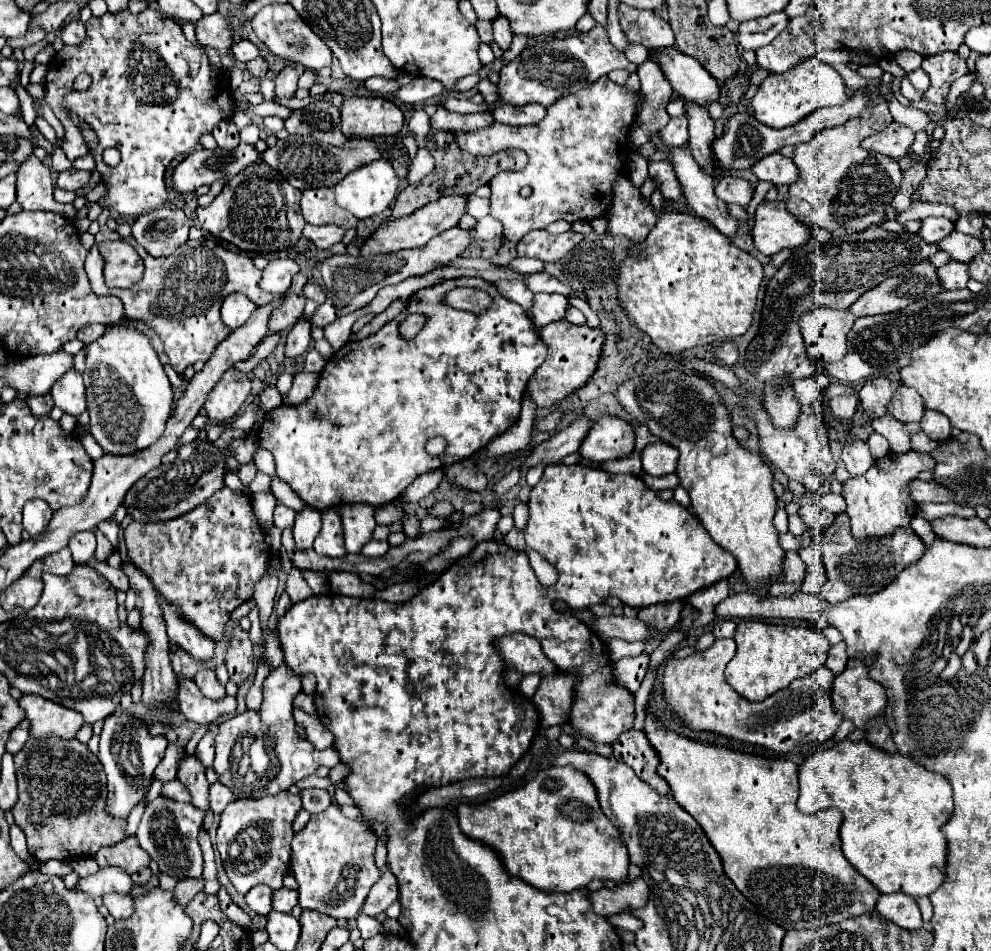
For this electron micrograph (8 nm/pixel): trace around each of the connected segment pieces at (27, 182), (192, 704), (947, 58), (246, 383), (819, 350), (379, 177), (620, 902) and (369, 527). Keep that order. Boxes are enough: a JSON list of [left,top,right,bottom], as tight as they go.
[[17,156,77,220],[179,680,237,724],[921,52,969,104],[205,368,251,422],[801,306,855,366],[335,160,397,220],[591,878,649,916],[339,504,377,554]]

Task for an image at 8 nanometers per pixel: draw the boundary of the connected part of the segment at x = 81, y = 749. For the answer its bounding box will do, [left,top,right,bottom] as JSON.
[13,738,127,862]

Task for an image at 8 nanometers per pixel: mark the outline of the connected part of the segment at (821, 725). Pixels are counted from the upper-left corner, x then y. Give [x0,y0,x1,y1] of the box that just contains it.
[661,638,841,754]

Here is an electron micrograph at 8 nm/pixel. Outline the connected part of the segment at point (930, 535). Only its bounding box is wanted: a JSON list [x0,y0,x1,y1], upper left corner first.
[911,516,939,546]

